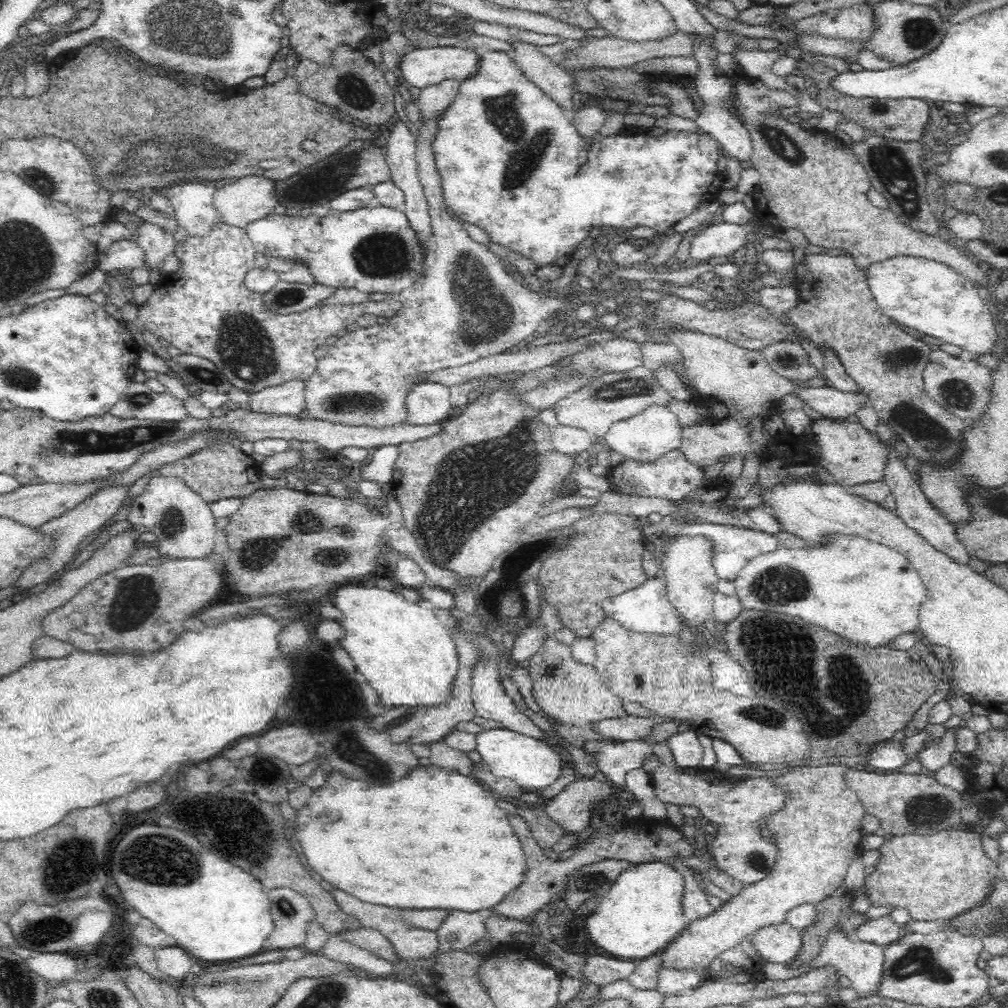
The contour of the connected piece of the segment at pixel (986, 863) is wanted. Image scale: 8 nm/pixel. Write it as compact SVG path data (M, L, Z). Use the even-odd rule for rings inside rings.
M950 829L924 836L904 834L887 837L878 850L881 855L874 871L865 876L864 886L873 906L905 908L914 920L949 920L981 905L993 893L998 865L984 851L978 832Z

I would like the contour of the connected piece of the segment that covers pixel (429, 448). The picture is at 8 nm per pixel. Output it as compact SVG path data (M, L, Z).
M510 373L509 375L499 376L500 386L497 389L478 396L457 417L449 416L448 419L443 420L443 429L438 434L426 437L424 440L404 442L397 446L398 458L396 458L389 486L392 494L394 494L394 497L400 504L406 531L414 537L418 549L424 553L428 562L432 562L443 570L450 570L461 578L470 578L472 579L472 584L475 584L477 580L491 570L496 558L501 556L505 550L508 550L520 538L520 534L517 531L520 531L526 524L534 521L543 503L548 502L549 496L556 494L559 485L564 480L570 479L573 475L573 457L562 454L553 447L551 441L552 429L539 419L540 411L533 409L532 406L526 405L526 403L522 403L520 397L518 397L519 394L512 392L513 383L518 381L523 374Z

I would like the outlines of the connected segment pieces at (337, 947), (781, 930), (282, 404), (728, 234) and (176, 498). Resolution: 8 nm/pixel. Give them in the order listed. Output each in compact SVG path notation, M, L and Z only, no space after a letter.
M330 937L320 954L330 960L344 963L356 971L363 970L374 976L386 976L392 972L392 962L351 942L338 937Z
M786 922L762 927L752 934L751 941L768 963L788 965L797 958L802 944L801 932Z
M286 380L254 393L247 408L255 413L289 414L296 416L305 410L306 380Z
M717 219L691 240L689 258L706 265L712 258L734 254L747 243L747 231L743 225Z
M155 474L131 508L127 521L133 527L141 526L148 533L156 535L152 548L160 558L202 560L215 552L217 528L211 509L182 479Z

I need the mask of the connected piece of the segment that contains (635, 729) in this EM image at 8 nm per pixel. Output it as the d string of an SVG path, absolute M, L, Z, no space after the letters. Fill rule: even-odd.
M632 715L624 718L604 718L593 724L593 728L616 741L643 741L652 734L654 723L650 718Z

